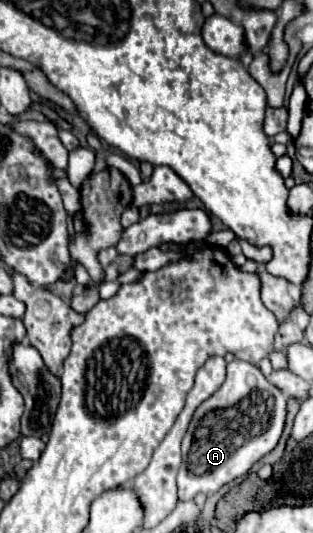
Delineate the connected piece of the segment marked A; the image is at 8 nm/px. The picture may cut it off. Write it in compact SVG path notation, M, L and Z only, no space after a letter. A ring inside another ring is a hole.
M232 360L226 366L224 384L198 406L182 440L182 466L178 472L180 500L190 500L198 492L214 494L236 478L246 476L258 460L276 448L286 424L286 404L288 394L272 386L258 366Z

